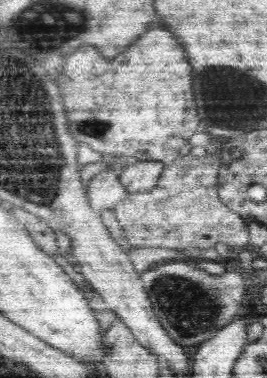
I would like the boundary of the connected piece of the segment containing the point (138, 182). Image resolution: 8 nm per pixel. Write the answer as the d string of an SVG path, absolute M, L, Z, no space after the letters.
M163 160L128 161L120 173L121 181L128 193L149 191L158 182L167 163Z

